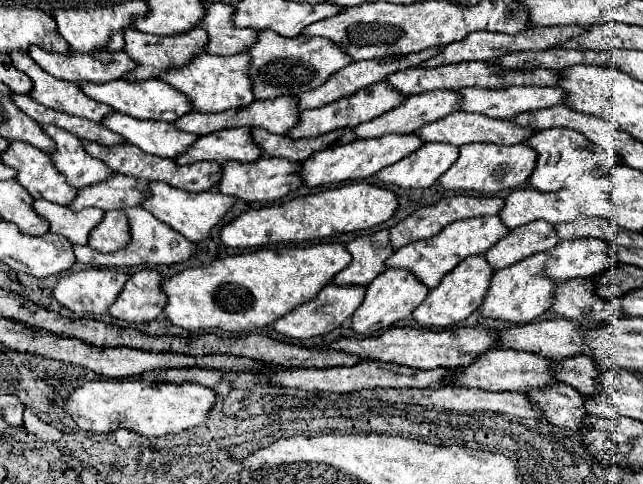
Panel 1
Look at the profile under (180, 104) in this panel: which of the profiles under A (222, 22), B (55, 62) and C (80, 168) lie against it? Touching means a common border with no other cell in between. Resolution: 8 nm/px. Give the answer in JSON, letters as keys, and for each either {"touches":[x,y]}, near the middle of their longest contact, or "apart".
{"A":"apart","B":{"touches":[98,82]},"C":"apart"}

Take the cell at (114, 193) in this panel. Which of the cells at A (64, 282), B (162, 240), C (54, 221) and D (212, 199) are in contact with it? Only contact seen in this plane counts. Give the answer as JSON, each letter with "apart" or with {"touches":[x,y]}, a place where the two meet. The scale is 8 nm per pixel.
{"A":"apart","B":{"touches":[130,206]},"C":{"touches":[85,208]},"D":{"touches":[146,194]}}

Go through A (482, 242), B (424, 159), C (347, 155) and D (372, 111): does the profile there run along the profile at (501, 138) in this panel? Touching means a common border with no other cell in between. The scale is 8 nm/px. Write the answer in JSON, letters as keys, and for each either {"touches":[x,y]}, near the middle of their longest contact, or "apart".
{"A":"apart","B":{"touches":[442,142]},"C":{"touches":[417,137]},"D":"apart"}

